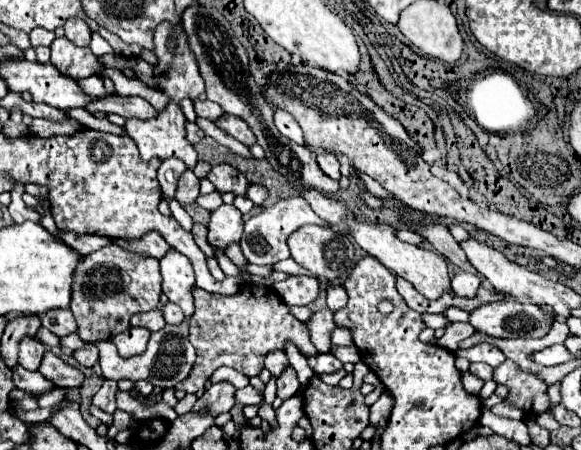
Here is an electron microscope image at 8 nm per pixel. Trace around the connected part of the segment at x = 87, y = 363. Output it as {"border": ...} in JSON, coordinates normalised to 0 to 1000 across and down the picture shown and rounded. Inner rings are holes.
{"border":[[[150,767],[146,776],[136,776],[129,780],[129,798],[139,816],[164,816],[170,807],[170,780],[164,767]]]}

